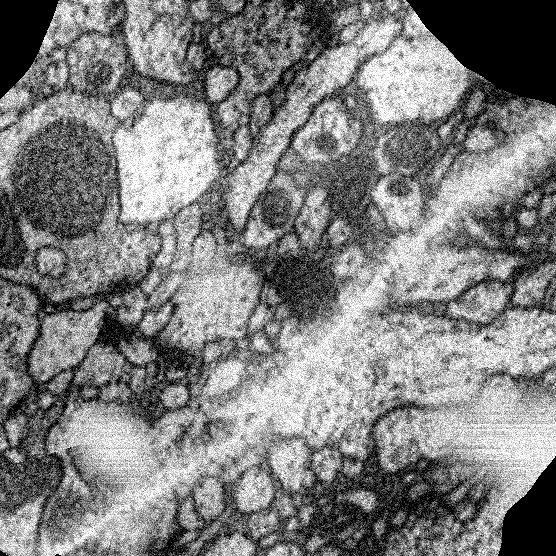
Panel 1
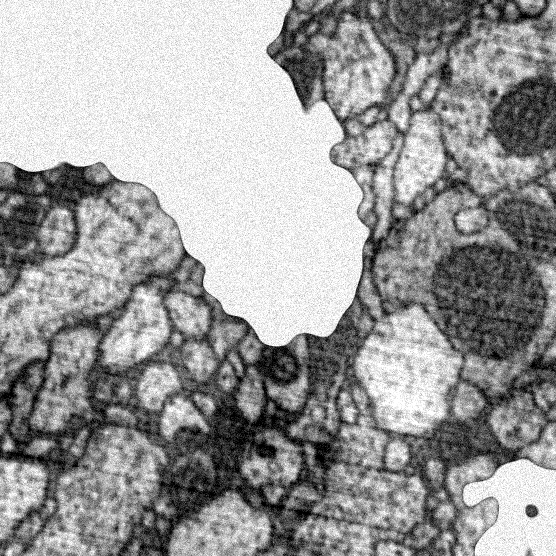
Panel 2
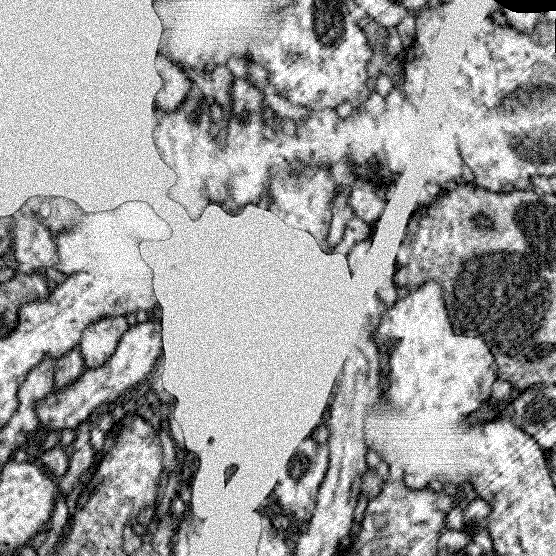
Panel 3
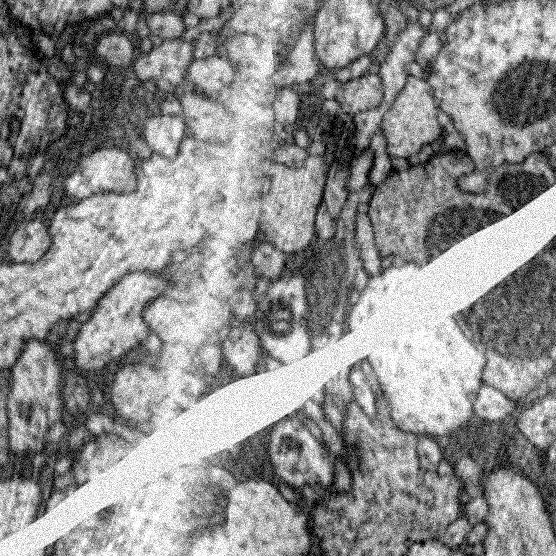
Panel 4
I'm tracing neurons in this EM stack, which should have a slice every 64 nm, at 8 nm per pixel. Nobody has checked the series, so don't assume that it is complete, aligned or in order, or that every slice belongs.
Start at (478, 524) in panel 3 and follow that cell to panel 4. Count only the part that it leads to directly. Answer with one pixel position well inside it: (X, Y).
(477, 510)

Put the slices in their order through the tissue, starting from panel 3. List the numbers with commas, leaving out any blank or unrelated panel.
3, 1, 2, 4

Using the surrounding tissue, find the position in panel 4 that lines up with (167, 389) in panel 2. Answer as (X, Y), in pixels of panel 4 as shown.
(148, 392)

